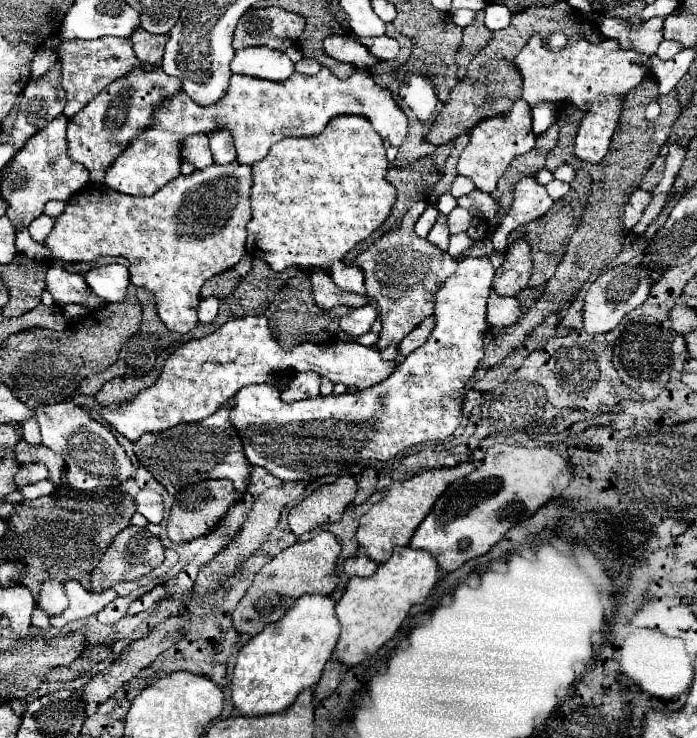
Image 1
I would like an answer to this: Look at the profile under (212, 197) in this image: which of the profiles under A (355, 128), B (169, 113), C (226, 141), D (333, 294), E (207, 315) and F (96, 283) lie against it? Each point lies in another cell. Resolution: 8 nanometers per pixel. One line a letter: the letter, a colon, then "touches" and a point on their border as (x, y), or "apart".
A: touches (251, 210)
B: touches (140, 195)
C: touches (224, 163)
D: apart
E: touches (197, 311)
F: touches (129, 274)

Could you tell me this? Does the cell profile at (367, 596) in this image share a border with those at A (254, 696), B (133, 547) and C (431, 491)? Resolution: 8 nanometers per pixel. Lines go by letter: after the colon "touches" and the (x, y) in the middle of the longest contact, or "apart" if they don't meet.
A: touches (339, 629)
B: apart
C: touches (392, 553)

